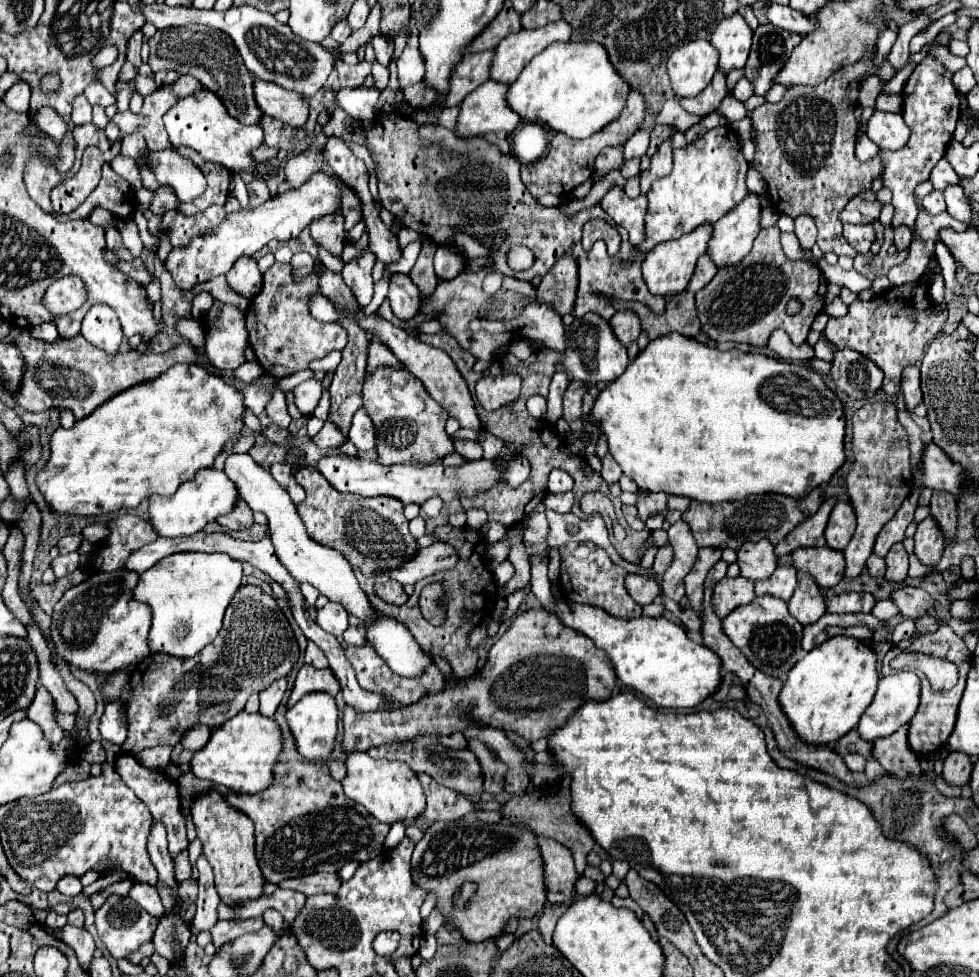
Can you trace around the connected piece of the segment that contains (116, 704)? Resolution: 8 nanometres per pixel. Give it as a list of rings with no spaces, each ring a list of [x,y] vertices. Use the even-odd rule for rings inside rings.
[[[111,701],[105,705],[105,713],[99,723],[101,737],[123,745],[127,737],[127,719],[125,719],[125,705],[121,701]]]

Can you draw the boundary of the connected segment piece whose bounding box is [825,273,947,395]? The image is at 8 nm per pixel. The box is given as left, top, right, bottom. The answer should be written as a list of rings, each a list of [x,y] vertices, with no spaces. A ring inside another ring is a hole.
[[[925,273],[919,281],[905,283],[901,287],[891,287],[887,293],[875,295],[871,301],[853,301],[849,305],[849,313],[845,317],[829,317],[825,335],[839,349],[853,349],[871,359],[883,373],[883,391],[889,395],[897,395],[901,391],[901,373],[907,365],[915,365],[919,357],[923,357],[925,347],[943,333],[943,325],[947,321],[947,307],[937,311],[937,307],[929,301],[929,273]]]

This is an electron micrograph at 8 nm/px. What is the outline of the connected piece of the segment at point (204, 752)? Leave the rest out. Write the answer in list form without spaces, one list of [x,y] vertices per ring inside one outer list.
[[[241,711],[221,727],[217,727],[209,743],[193,753],[191,773],[199,779],[209,779],[235,793],[257,793],[273,785],[273,767],[283,751],[283,735],[275,719],[261,713]]]

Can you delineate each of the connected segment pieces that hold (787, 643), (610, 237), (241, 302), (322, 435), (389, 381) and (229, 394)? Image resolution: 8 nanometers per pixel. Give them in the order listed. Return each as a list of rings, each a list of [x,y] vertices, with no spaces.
[[[763,595],[757,597],[753,603],[737,607],[723,619],[723,631],[733,641],[733,645],[749,659],[749,663],[753,663],[753,667],[781,681],[785,681],[789,669],[805,657],[805,651],[801,647],[803,625],[795,617],[791,617],[787,601],[773,595]]]
[[[591,219],[583,225],[583,237],[581,237],[583,249],[591,251],[597,239],[603,239],[607,243],[608,253],[612,256],[617,254],[621,247],[621,237],[618,231],[603,219]]]
[[[220,275],[206,283],[200,283],[195,285],[191,293],[195,296],[202,291],[208,291],[213,298],[219,299],[224,303],[231,303],[244,313],[249,308],[251,301],[245,297],[237,295],[228,285],[225,275]]]
[[[327,421],[323,429],[313,437],[313,443],[321,449],[333,449],[343,441],[345,441],[345,435],[341,435],[341,431],[337,431],[337,427],[333,427],[333,423],[327,423]]]
[[[389,367],[377,369],[363,385],[363,407],[373,419],[377,431],[377,461],[383,465],[395,463],[433,463],[453,453],[453,443],[445,433],[447,411],[437,405],[425,391],[423,383],[407,369],[395,371]]]
[[[177,363],[173,367],[169,367],[165,373],[161,373],[159,377],[145,381],[145,383],[137,383],[125,391],[121,391],[121,395],[113,395],[113,399],[107,399],[105,403],[101,403],[91,415],[87,415],[85,419],[77,421],[71,429],[63,429],[59,427],[53,437],[51,437],[51,459],[47,463],[47,467],[39,473],[37,477],[37,485],[43,493],[43,497],[49,501],[51,509],[57,513],[71,513],[71,515],[103,515],[103,513],[115,513],[119,509],[135,509],[143,499],[147,499],[149,495],[157,493],[157,495],[173,495],[173,491],[177,491],[177,487],[183,481],[193,479],[193,475],[199,469],[211,467],[215,457],[223,451],[225,443],[231,439],[239,439],[241,437],[241,429],[243,429],[243,415],[245,415],[245,403],[243,403],[243,395],[233,389],[231,385],[227,385],[219,375],[209,373],[203,365],[199,363]]]

